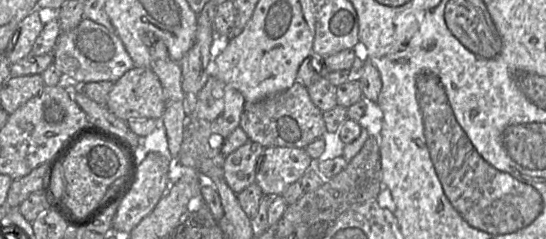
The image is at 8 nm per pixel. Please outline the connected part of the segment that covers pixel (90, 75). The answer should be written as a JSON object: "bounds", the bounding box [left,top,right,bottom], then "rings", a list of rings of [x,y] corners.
{"bounds":[52,18,134,88],"rings":[[[83,18],[77,27],[61,32],[52,52],[53,65],[61,72],[69,88],[78,88],[88,82],[116,82],[134,67],[134,62],[114,30]]]}

